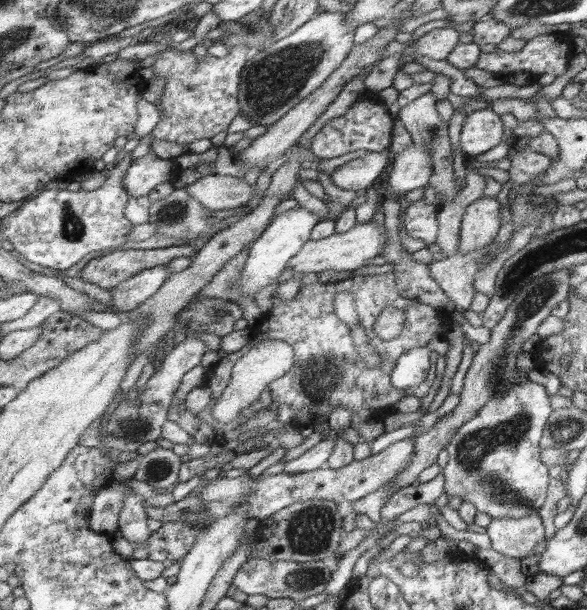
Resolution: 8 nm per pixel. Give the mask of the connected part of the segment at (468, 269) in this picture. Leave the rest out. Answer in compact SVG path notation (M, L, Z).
M494 244L472 252L456 253L446 259L437 260L429 265L430 276L435 279L444 294L454 302L455 310L465 313L470 309L472 300L477 293L476 276L486 265L494 262L497 255L486 259Z

